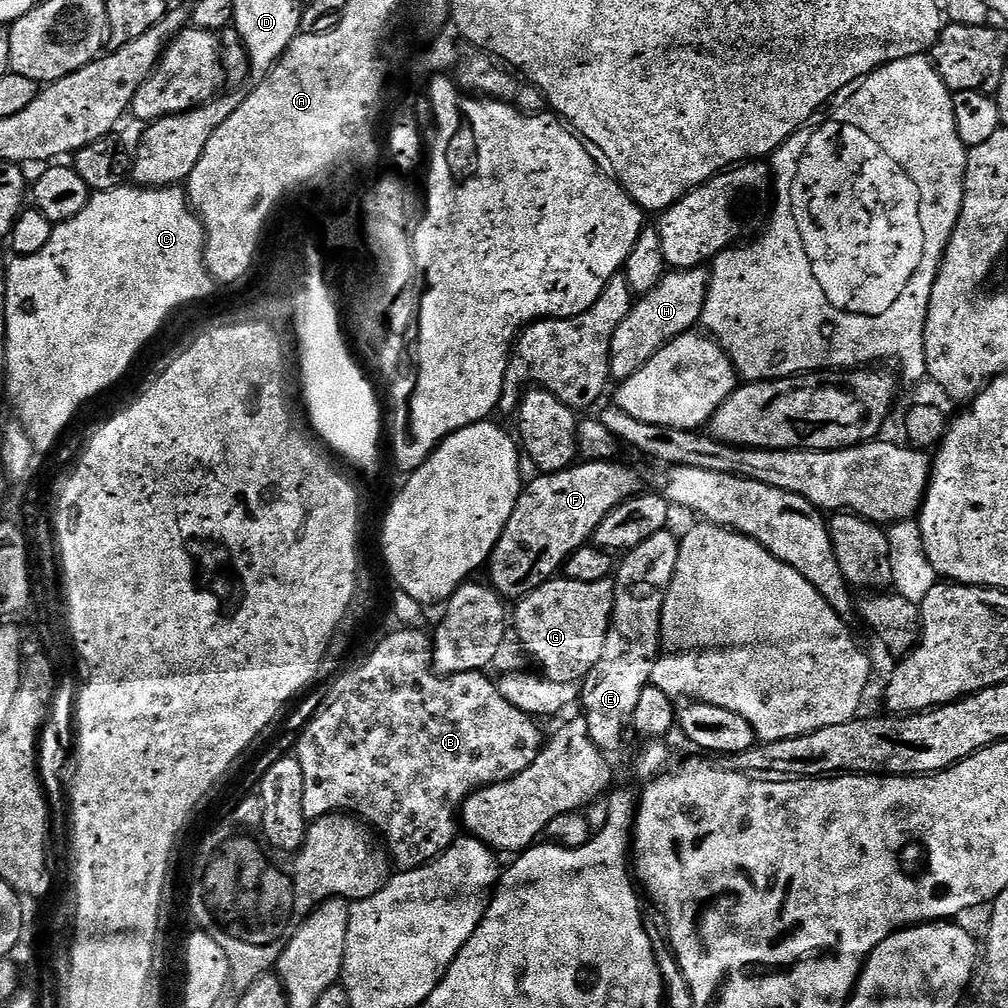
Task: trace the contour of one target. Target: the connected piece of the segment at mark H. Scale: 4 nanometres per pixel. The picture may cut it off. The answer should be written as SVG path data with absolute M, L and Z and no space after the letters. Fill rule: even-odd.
M704 266L668 270L658 282L658 286L654 286L654 290L643 293L633 303L630 314L622 318L622 326L614 330L610 373L613 381L630 378L630 374L641 368L663 344L670 343L683 332L693 331L701 323L708 297L709 279L709 269Z

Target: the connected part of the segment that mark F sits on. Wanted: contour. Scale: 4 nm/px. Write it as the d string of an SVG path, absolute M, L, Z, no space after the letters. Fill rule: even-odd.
M616 460L577 462L560 472L537 475L537 480L523 485L514 514L510 514L510 522L502 530L492 555L486 561L486 573L492 579L488 580L500 596L519 598L553 579L559 573L556 571L565 567L568 557L593 539L596 527L606 518L606 514L641 491L639 474L630 465L620 463Z

